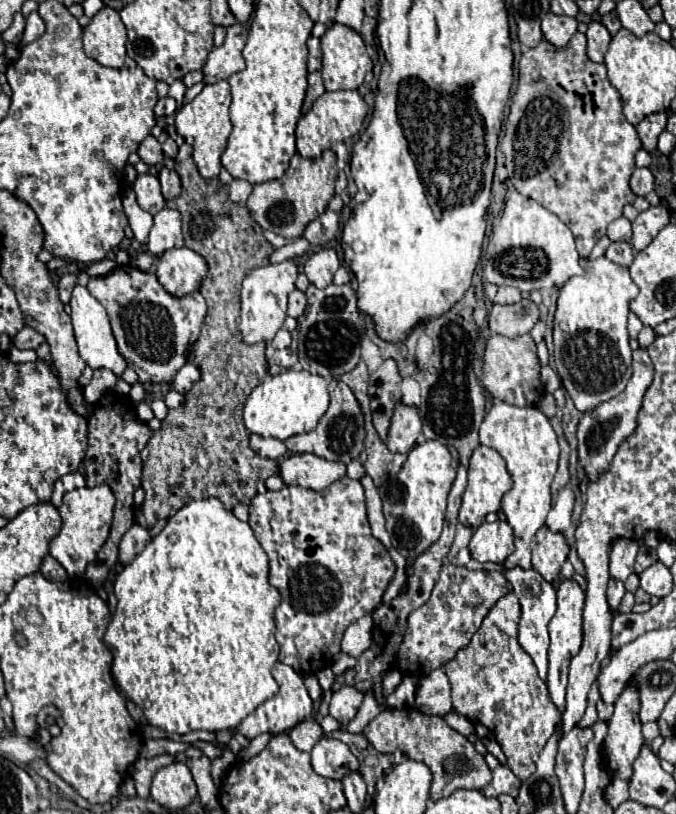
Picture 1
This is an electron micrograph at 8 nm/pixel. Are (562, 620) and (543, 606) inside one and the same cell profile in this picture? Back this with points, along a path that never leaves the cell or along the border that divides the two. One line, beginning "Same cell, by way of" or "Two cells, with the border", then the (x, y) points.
Two cells, with the border (545, 681), (547, 680), (549, 666), (548, 650), (550, 639), (548, 624), (557, 610), (556, 584)

